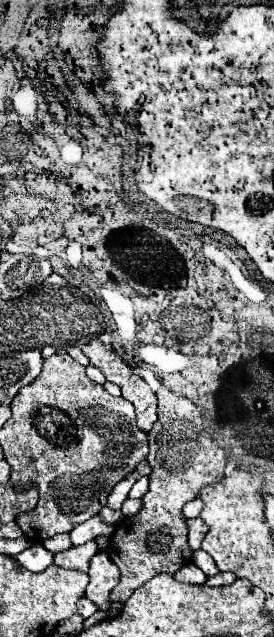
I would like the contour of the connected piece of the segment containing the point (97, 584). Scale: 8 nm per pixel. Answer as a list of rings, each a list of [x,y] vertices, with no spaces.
[[[99,551],[89,563],[89,585],[87,599],[91,599],[99,609],[107,609],[109,591],[119,583],[119,567],[107,557],[105,551]]]

